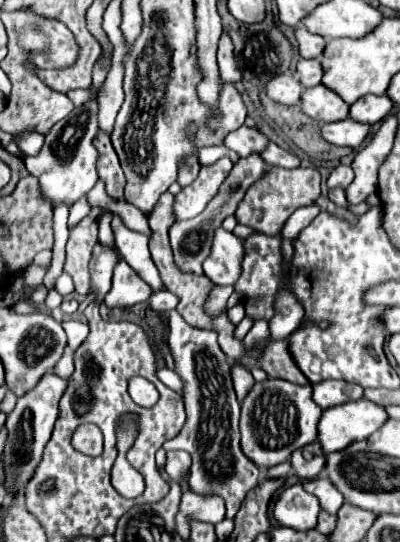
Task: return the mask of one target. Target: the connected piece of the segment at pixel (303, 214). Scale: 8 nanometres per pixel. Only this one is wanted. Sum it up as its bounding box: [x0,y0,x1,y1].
[282,204,320,262]

